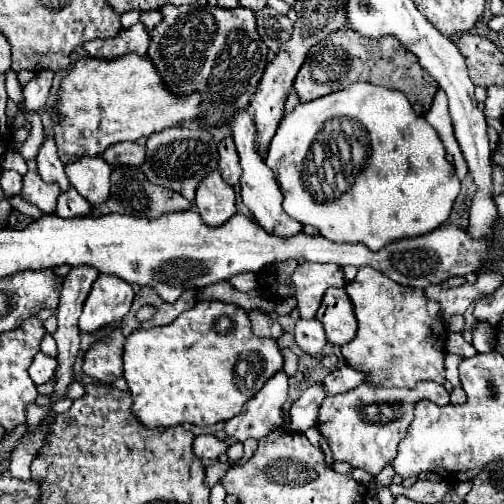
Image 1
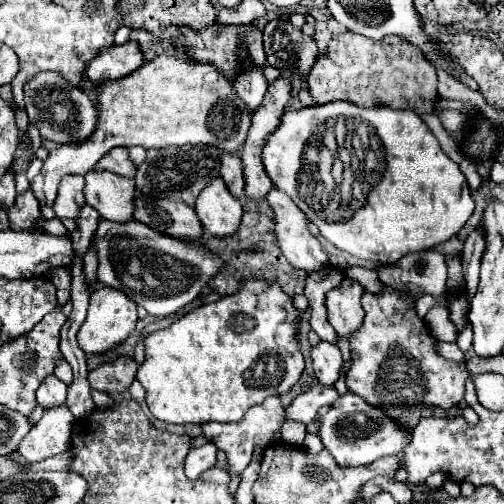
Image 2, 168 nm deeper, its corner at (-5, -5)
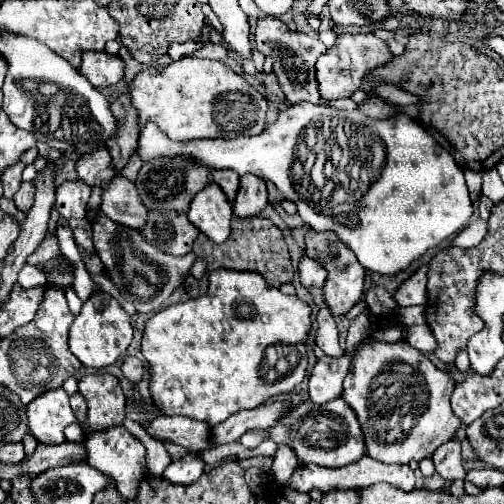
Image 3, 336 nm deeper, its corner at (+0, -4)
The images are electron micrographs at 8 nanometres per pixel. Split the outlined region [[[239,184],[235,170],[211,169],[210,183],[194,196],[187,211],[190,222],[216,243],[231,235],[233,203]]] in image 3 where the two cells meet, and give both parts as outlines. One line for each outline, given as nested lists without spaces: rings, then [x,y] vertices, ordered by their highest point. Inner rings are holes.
[[[211,169],[210,181],[218,184],[230,203],[234,203],[239,190],[239,175],[232,169]]]
[[[210,181],[198,192],[187,211],[190,222],[216,243],[226,241],[231,235],[233,203],[228,201],[222,188]]]

